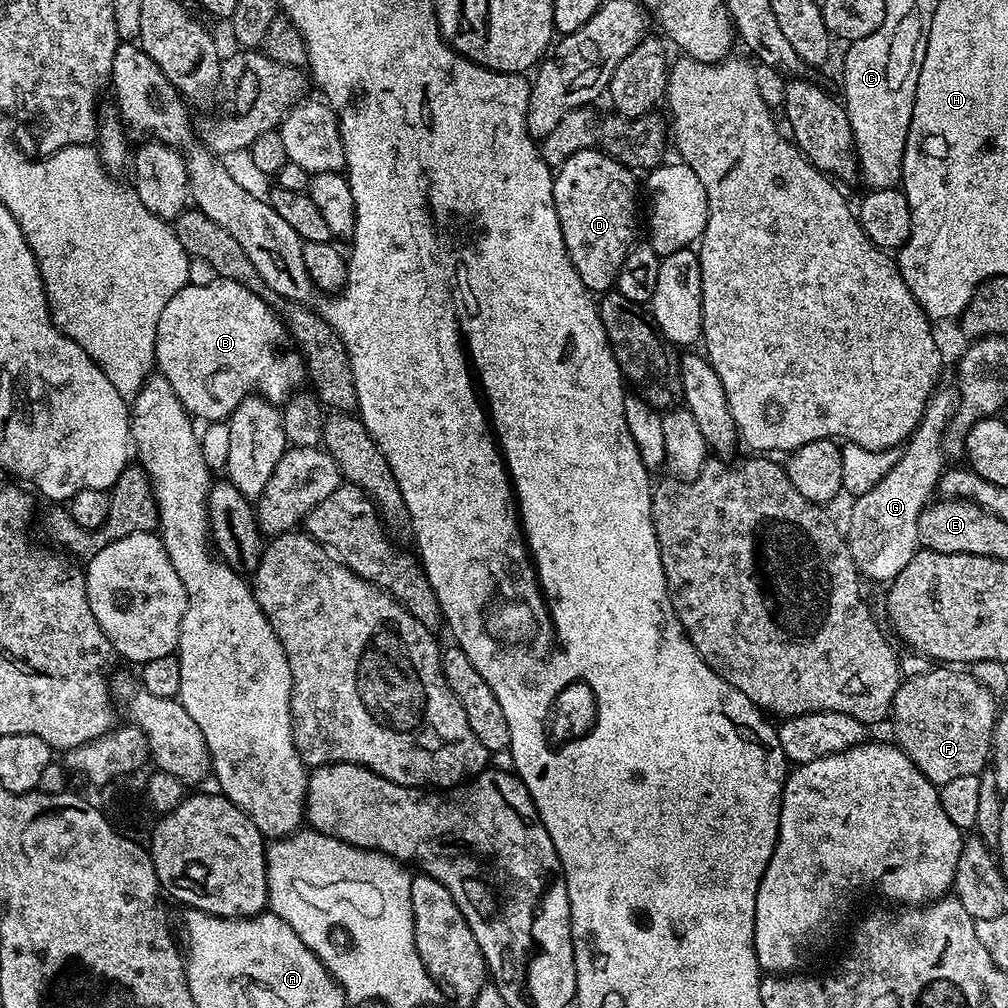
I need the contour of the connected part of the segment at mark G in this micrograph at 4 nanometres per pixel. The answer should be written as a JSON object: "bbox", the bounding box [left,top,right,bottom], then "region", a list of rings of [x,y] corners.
{"bbox":[846,387,958,582],"region":[[[937,387],[926,402],[920,427],[908,437],[902,448],[904,453],[899,453],[893,468],[873,489],[851,501],[852,513],[848,516],[846,539],[861,577],[891,582],[918,550],[918,518],[933,499],[940,477],[946,471],[943,435],[948,431],[948,424],[958,403],[957,393],[948,388]]]}

